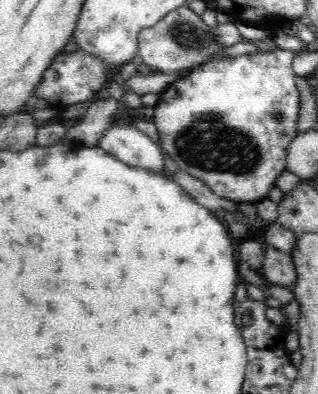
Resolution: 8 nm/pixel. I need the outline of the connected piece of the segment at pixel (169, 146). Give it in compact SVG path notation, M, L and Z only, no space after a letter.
M277 49L272 52L258 52L253 54L239 55L233 58L223 58L220 60L209 61L199 65L195 70L191 71L187 77L173 81L168 87L159 94L159 101L154 106L154 123L158 131L159 141L163 151L175 161L179 170L192 175L198 181L203 181L207 187L211 188L213 193L237 202L257 202L263 198L267 198L271 187L275 187L277 177L285 171L287 165L287 151L290 149L291 141L301 132L297 130L297 121L299 109L301 109L301 100L299 88L295 83L295 77L298 75L293 72L293 59L295 52L290 50Z

